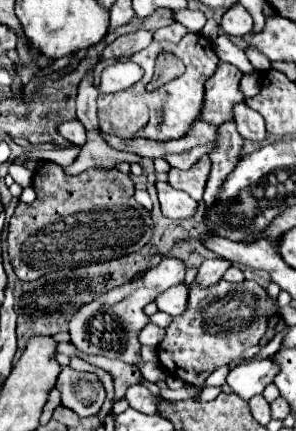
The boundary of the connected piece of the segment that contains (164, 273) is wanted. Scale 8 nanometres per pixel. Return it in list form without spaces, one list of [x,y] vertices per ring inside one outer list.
[[[163,257],[159,265],[147,269],[141,277],[133,277],[127,283],[113,287],[111,291],[105,291],[101,297],[97,297],[95,301],[83,305],[77,309],[77,313],[69,319],[69,337],[71,343],[89,355],[103,355],[103,357],[119,357],[121,361],[129,363],[129,365],[139,365],[143,377],[147,381],[159,381],[167,377],[167,371],[163,371],[161,365],[147,365],[141,357],[139,357],[139,331],[149,323],[149,317],[145,315],[143,307],[153,303],[157,299],[159,293],[167,291],[169,287],[181,285],[185,283],[185,271],[187,265],[181,259],[175,257]]]

